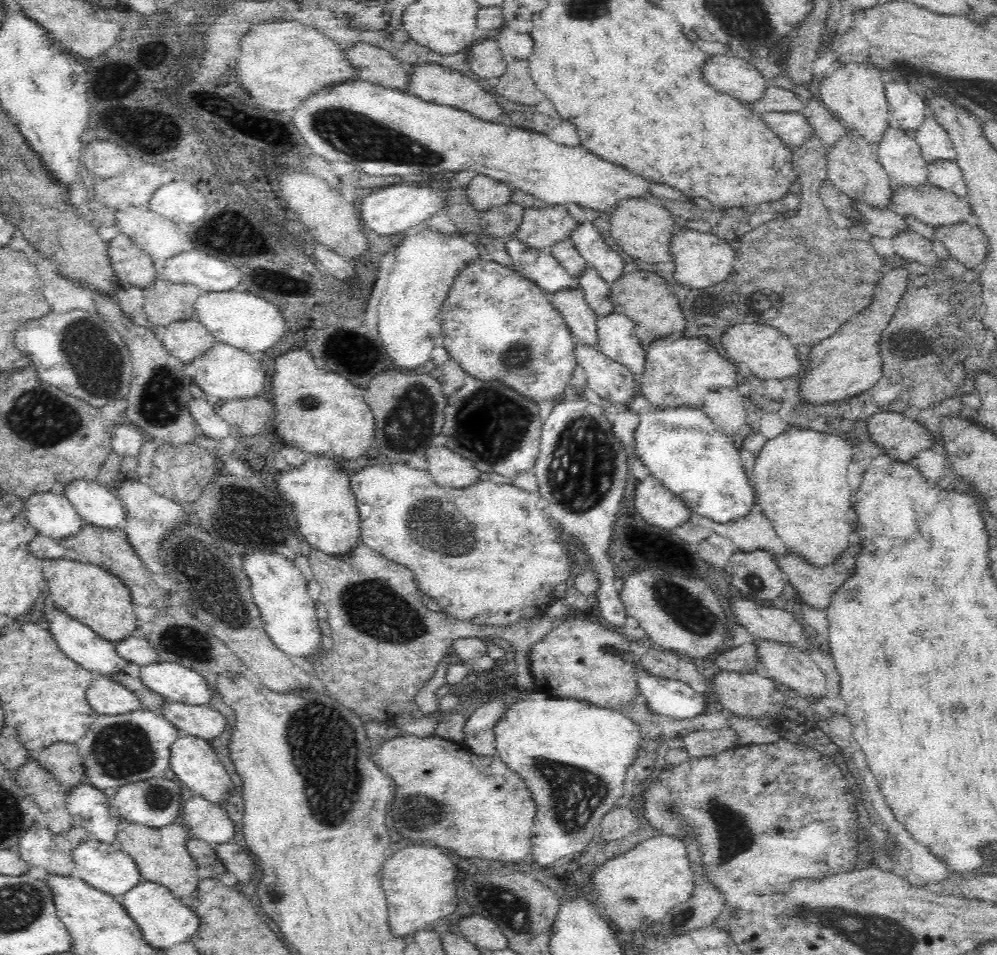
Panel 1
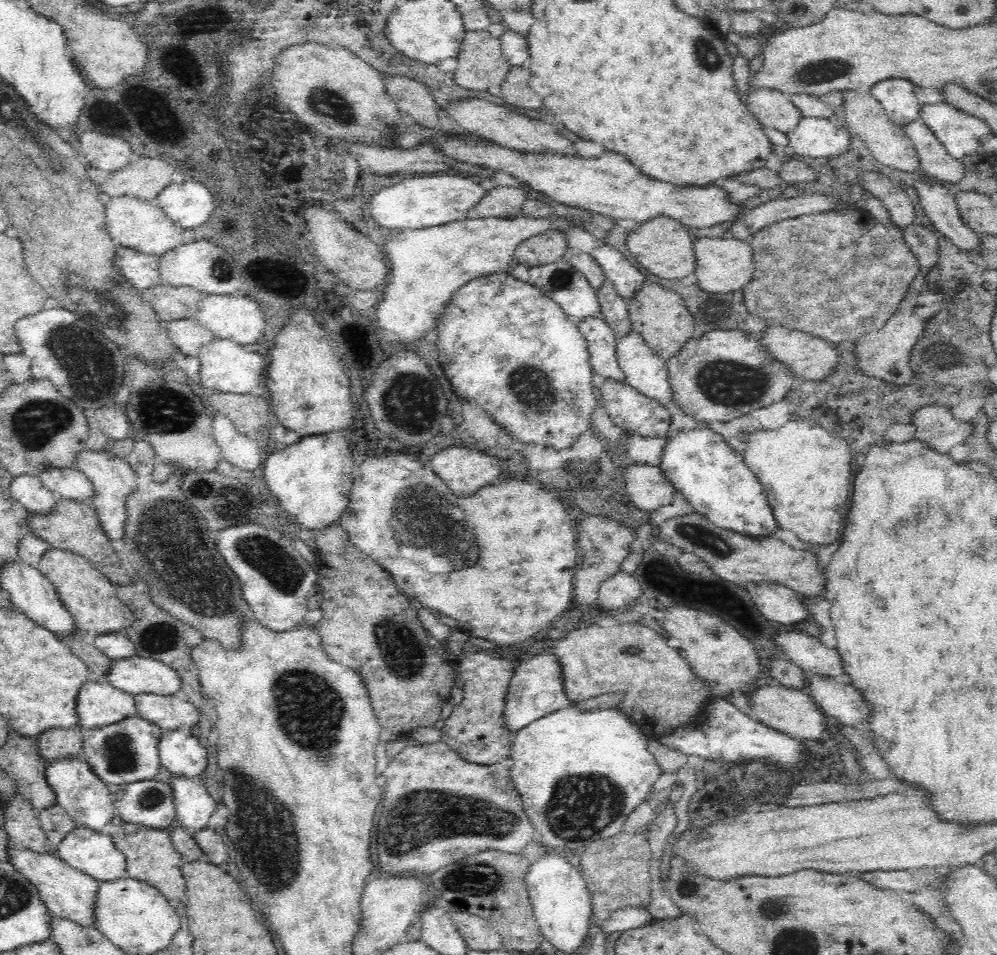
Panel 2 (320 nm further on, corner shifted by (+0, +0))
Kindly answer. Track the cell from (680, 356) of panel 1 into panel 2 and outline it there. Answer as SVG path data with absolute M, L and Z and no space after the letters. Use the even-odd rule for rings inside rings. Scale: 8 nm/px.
M714 329L704 333L700 338L691 338L684 343L680 352L671 356L665 362L668 371L671 400L680 407L680 410L693 416L699 422L714 423L749 414L750 410L769 406L785 399L796 378L791 372L775 362L762 349L759 339L749 336L741 330Z

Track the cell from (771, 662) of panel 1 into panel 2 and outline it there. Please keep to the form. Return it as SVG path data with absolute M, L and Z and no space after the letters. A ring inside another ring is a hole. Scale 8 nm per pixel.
M806 672L806 690L810 690L815 706L844 725L867 722L869 704L850 684L840 684L836 678Z

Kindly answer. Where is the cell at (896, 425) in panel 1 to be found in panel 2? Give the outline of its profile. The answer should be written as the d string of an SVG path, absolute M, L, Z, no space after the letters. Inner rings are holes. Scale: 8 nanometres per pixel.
M931 404L916 409L910 418L915 426L913 438L925 442L938 454L947 452L957 444L962 444L973 431L970 421L954 418L948 408Z

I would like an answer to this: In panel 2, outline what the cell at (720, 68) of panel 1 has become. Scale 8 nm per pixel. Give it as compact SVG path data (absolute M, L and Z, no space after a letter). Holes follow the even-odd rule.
M751 87L742 100L748 113L753 114L767 130L776 129L787 135L788 132L792 132L796 128L795 124L802 118L800 111L792 103L792 96L772 88Z

